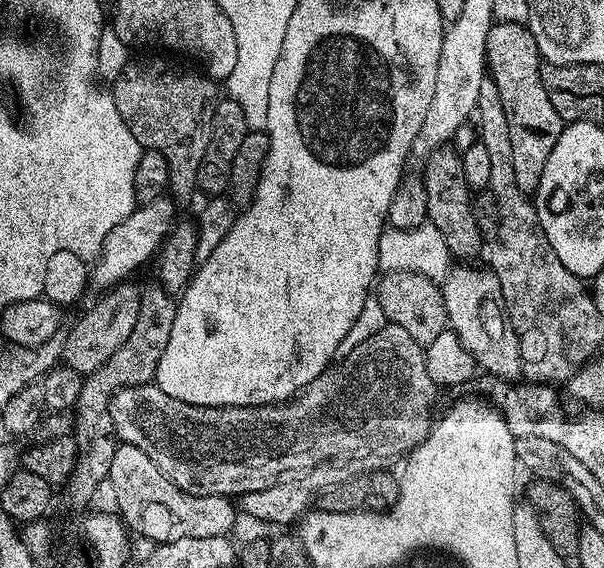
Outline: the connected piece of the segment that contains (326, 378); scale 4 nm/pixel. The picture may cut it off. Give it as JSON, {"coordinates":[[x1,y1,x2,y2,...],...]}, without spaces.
{"coordinates":[[388,322,376,330,372,338,360,342,360,346,331,363,297,396,281,404,227,408,192,406,180,402,180,398,168,398,164,390,151,382,120,389,110,400,110,413,119,441,136,446,136,450,144,450,180,490,197,496,239,498,250,491,263,491,291,474,304,473,325,459,370,454,373,448,386,448,389,444,413,449,432,427,431,421,426,419,434,404,434,392,436,385,428,375,423,345,418,344,404,326]]}

